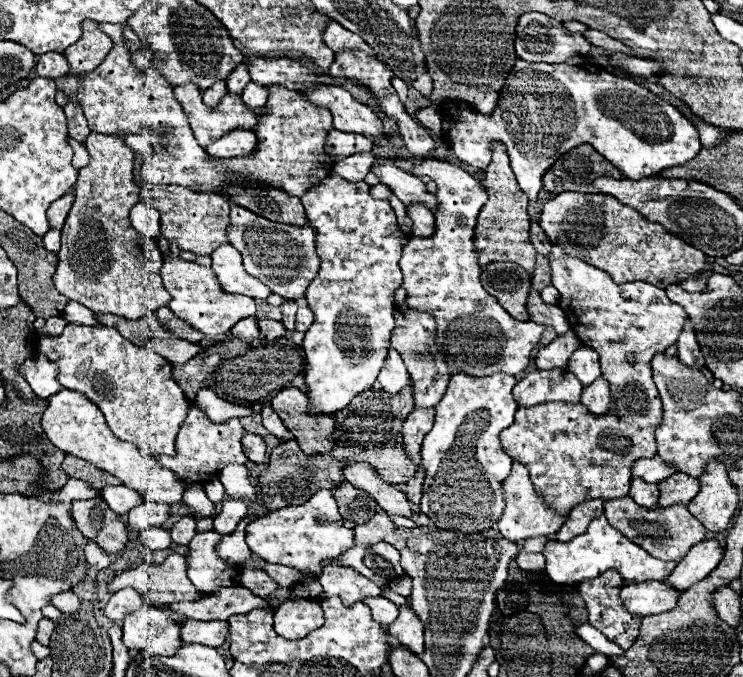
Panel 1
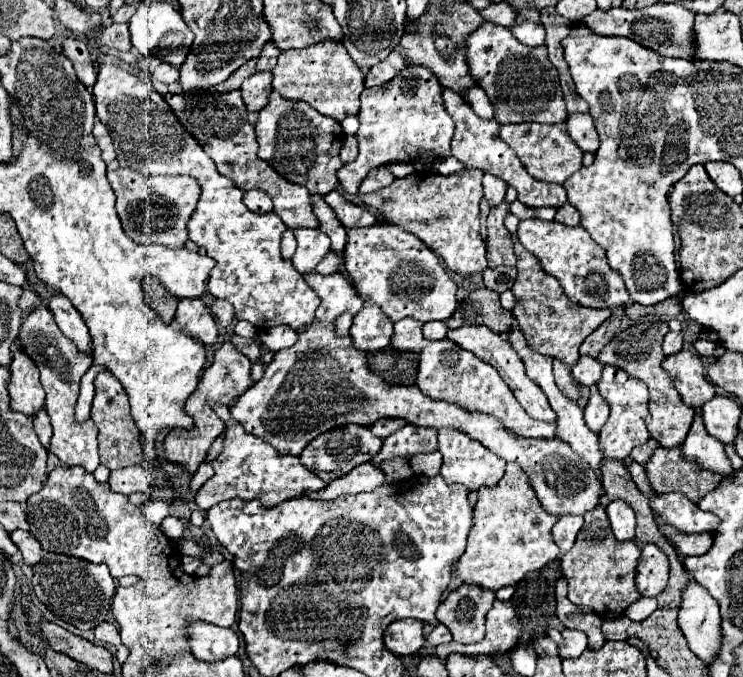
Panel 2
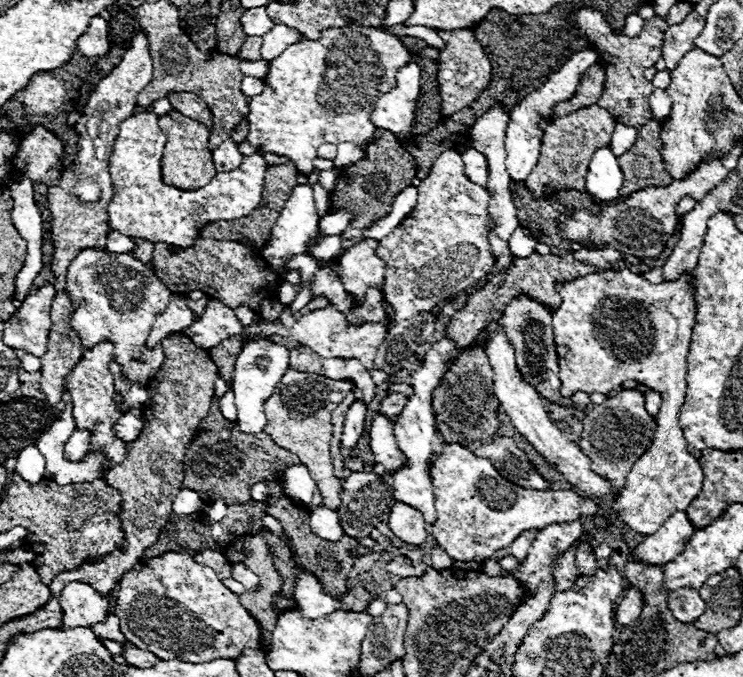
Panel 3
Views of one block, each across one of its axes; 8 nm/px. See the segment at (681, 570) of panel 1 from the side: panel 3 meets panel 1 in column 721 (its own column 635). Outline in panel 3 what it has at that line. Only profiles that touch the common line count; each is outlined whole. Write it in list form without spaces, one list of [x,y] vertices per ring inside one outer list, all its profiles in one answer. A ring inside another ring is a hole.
[[[676,512],[662,528],[658,528],[658,532],[644,536],[642,542],[632,548],[632,558],[638,562],[664,566],[684,550],[694,530],[696,528],[690,524],[686,512]]]

